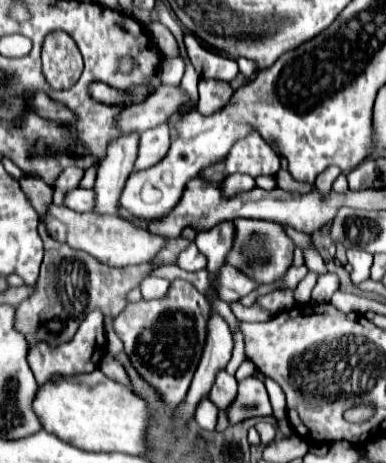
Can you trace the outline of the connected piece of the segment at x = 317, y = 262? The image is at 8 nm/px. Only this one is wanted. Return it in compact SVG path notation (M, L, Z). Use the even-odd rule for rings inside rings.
M307 249L303 251L305 257L305 265L309 271L318 274L327 273L327 268L321 255L316 249Z

